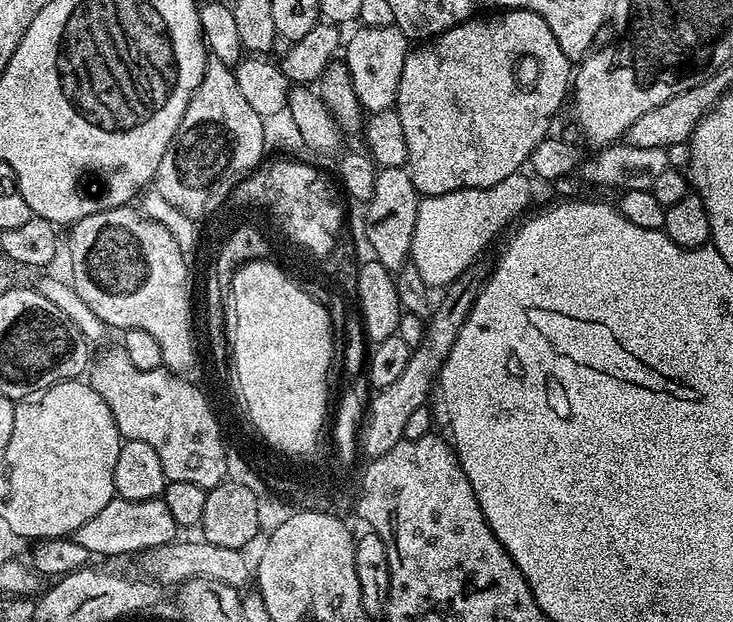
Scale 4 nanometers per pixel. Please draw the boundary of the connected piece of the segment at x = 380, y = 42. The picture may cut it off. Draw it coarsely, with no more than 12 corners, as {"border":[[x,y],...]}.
{"border":[[357,27],[342,48],[365,113],[392,108],[410,41]]}

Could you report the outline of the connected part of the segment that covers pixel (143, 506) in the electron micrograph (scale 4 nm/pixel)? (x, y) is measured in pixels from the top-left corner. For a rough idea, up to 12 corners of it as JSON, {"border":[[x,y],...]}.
{"border":[[112,499],[74,539],[93,557],[173,543],[163,499]]}

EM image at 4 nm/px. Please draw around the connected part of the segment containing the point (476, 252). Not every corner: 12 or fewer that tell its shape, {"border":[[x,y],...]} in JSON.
{"border":[[523,171],[421,199],[410,261],[443,289],[531,202]]}

